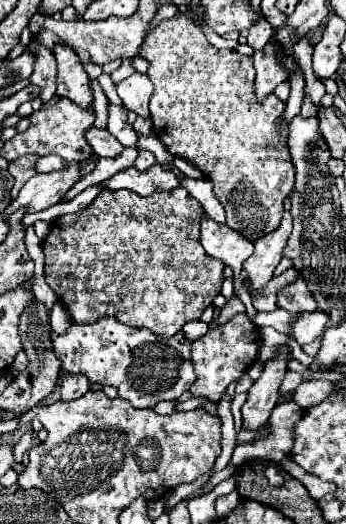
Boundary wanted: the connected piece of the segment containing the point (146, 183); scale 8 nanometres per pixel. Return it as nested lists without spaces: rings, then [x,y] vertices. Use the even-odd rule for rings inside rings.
[[[156,164],[146,172],[138,172],[134,166],[128,168],[128,170],[122,170],[116,176],[112,176],[110,180],[106,180],[104,186],[110,188],[110,190],[126,188],[126,190],[132,190],[140,196],[150,196],[154,192],[174,190],[174,188],[180,186],[180,182],[168,168],[162,170],[162,166]]]

